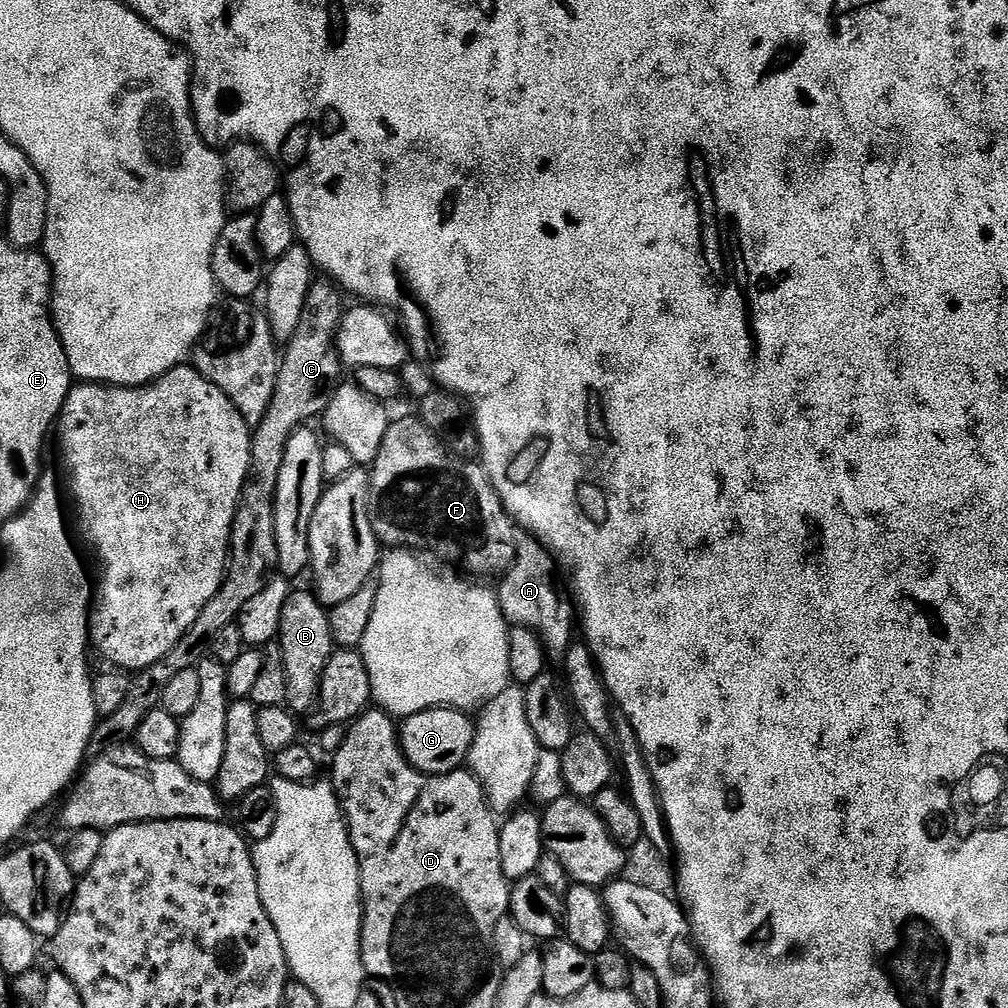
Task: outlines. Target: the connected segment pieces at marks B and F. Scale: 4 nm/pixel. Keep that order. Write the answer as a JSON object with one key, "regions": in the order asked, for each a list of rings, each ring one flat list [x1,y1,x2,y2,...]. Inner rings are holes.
{"regions":[[[293,591,286,606,282,606,278,643,282,650,282,662,286,662,286,707,293,714,311,713,320,696,322,674,334,651,328,613,329,609,311,591]],[[418,418,393,419,389,423,386,438,382,438,376,460,370,466,368,513,376,539,385,549,419,550,424,554,433,552,437,561,448,566,461,564,465,573,476,578,507,572,516,557,518,532,500,495,488,481,488,473,479,463,453,456]]]}

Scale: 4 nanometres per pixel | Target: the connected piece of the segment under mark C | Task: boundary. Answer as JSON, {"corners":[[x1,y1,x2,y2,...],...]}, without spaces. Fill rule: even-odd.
{"corners":[[327,278,313,279,306,294,305,306,302,307,302,318,298,319,298,330,286,343,280,357,278,382,274,386,274,398,270,398,270,410,266,418,252,432,252,449,250,450,250,470,242,486,240,505,232,523,232,533,228,543,228,566,222,586,198,614,198,622,178,638,174,650,166,654,154,666,144,668,130,679,130,690,122,706,114,714,97,719,96,729,88,743,87,755,95,758,106,750,119,748,135,741,138,726,150,710,160,707,162,694,166,686,181,670,196,667,212,651,214,637,226,626,236,623,238,614,258,590,267,584,278,569,278,542,274,538,274,502,278,486,278,470,282,468,286,446,298,429,305,427,315,418,323,417,332,394,341,379,342,365,340,355,336,352,336,331,346,311,345,297,341,289]]}

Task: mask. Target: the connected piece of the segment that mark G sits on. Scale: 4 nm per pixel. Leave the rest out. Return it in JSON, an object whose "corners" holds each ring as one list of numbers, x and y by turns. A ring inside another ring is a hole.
{"corners":[[427,708,403,717,398,724,398,735,408,765,427,776,445,776,463,769,476,736,473,717,468,716,471,715,459,708]]}

